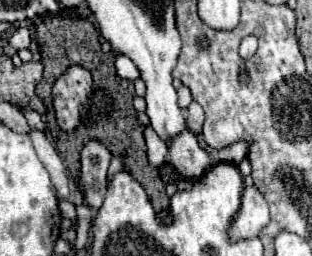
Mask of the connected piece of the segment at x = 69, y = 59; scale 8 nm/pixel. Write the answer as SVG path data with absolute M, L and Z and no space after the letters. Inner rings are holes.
M48 16L48 18L44 18L38 24L38 28L36 28L36 42L38 42L40 60L44 64L44 76L36 84L36 94L38 94L38 98L46 106L48 130L56 138L58 152L64 158L64 164L66 164L66 168L70 170L70 174L74 178L80 172L80 150L90 140L98 140L114 156L122 156L124 158L124 170L130 172L134 176L134 180L138 180L142 184L142 188L146 190L154 210L156 212L166 210L170 206L170 198L166 196L164 182L160 180L158 170L148 164L146 144L144 144L144 136L142 136L142 124L134 116L134 106L132 106L134 86L130 84L130 80L124 80L124 78L120 78L116 74L116 68L114 68L114 58L116 56L114 54L104 54L100 50L98 36L100 36L100 32L86 18ZM72 64L80 64L82 68L90 70L90 74L94 78L94 100L92 100L90 110L86 110L86 114L82 116L82 124L80 124L82 130L78 130L78 132L62 132L62 130L58 130L56 118L54 118L54 110L50 108L50 86Z

